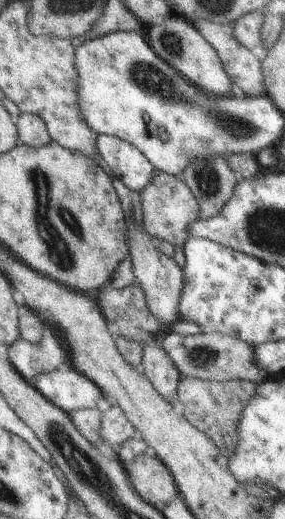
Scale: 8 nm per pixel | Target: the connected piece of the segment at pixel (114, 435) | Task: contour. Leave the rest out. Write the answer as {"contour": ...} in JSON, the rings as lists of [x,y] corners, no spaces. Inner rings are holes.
{"contour":[[[109,403],[103,421],[103,435],[110,447],[123,447],[126,441],[139,437],[137,426],[121,405]]]}

